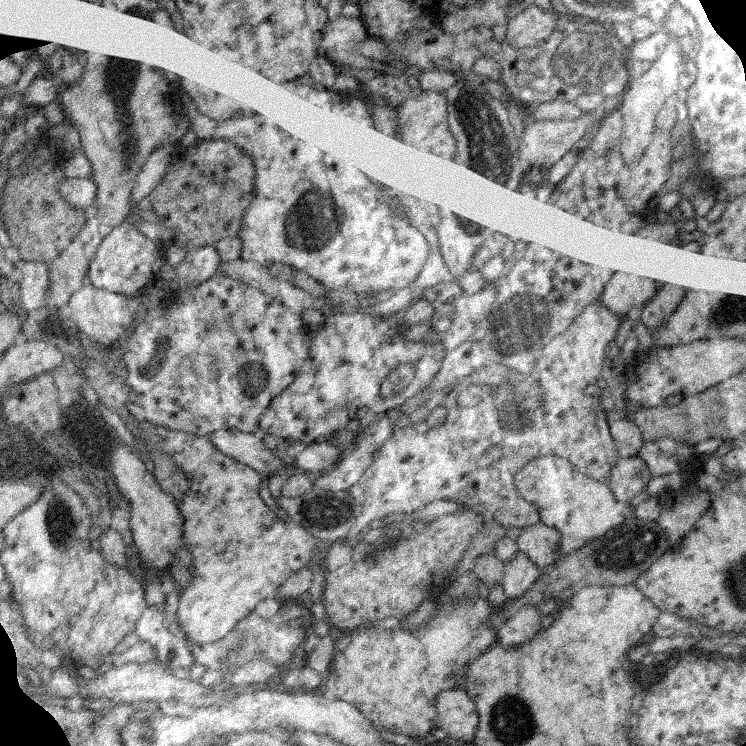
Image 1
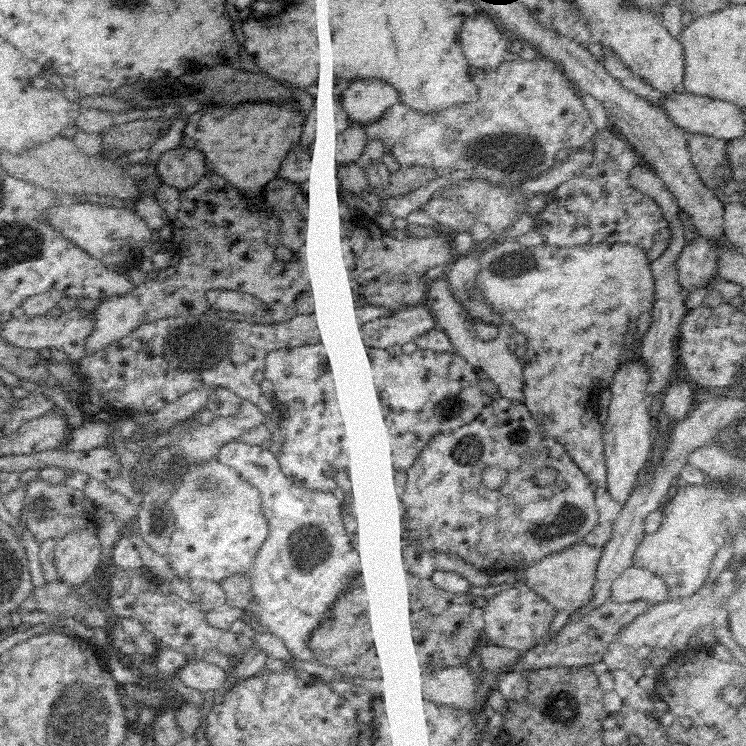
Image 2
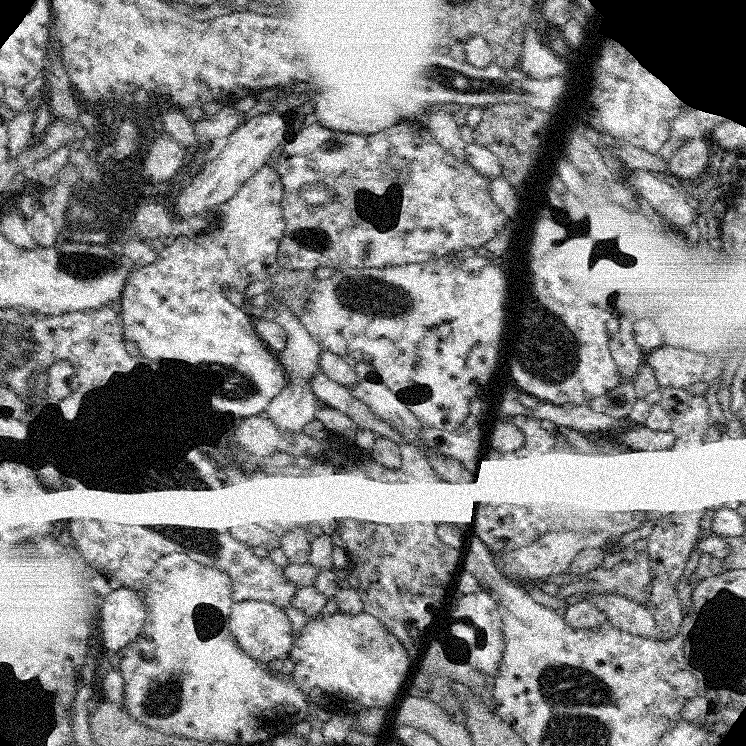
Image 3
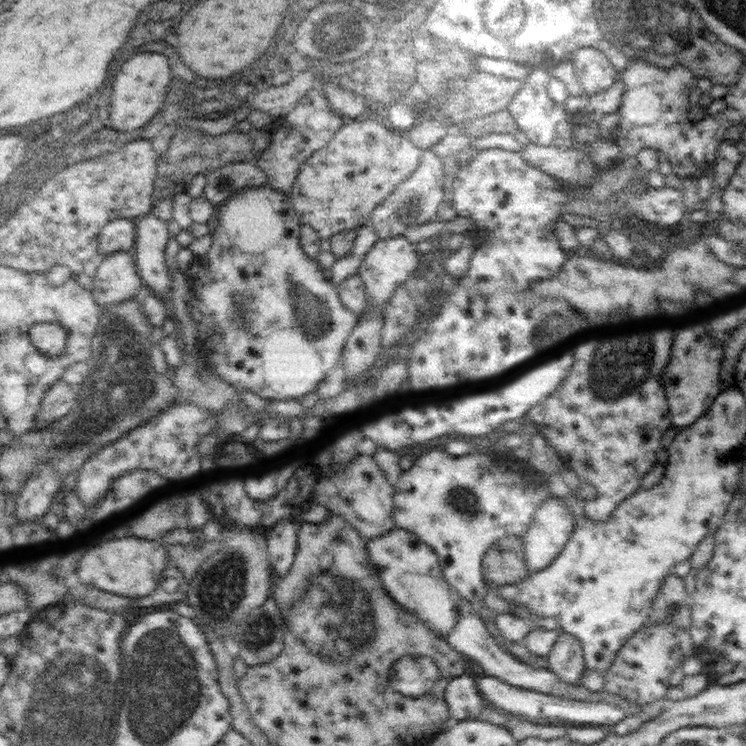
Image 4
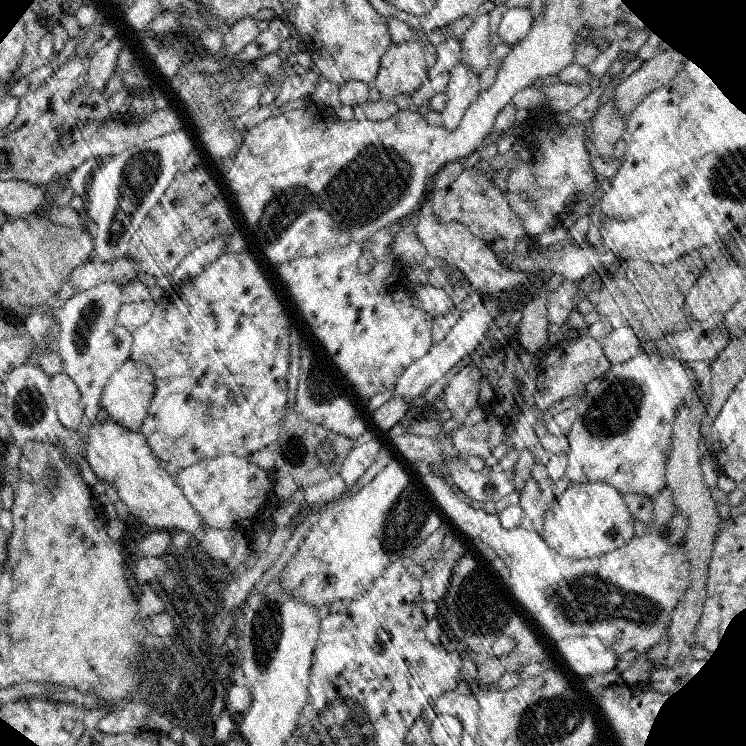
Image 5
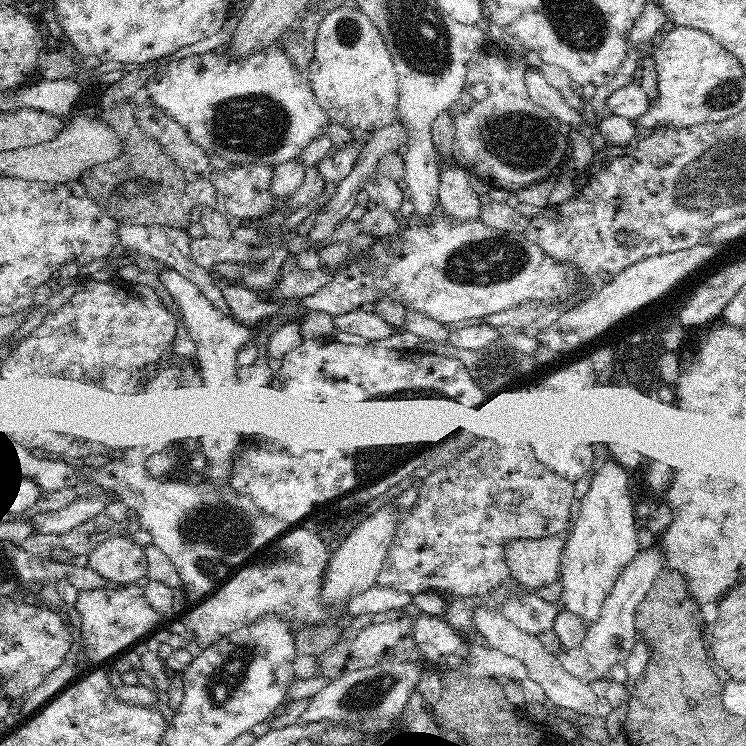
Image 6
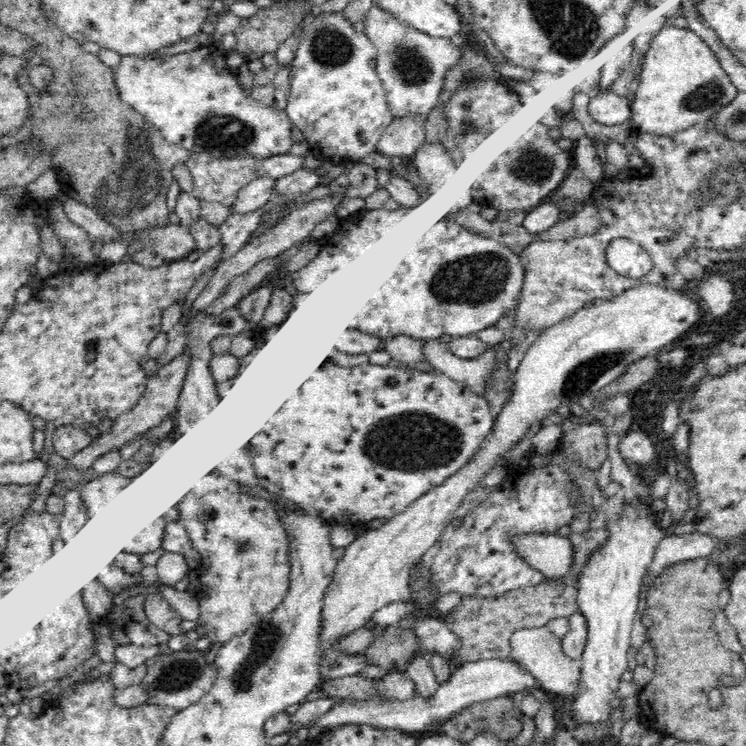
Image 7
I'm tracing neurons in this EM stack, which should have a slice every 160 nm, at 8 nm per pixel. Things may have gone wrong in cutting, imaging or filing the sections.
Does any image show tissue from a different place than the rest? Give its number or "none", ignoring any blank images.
4

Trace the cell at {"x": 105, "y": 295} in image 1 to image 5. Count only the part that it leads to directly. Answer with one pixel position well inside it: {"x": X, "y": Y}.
{"x": 127, "y": 393}

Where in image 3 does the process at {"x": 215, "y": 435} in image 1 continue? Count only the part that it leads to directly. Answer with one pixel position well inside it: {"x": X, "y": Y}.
{"x": 292, "y": 407}

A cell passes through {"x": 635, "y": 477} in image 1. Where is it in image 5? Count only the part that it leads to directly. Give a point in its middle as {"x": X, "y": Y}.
{"x": 621, "y": 344}

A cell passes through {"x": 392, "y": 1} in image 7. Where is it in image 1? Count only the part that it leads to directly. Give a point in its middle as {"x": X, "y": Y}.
{"x": 456, "y": 714}

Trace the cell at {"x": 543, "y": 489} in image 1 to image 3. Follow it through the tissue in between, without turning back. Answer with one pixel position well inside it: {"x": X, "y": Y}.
{"x": 350, "y": 662}

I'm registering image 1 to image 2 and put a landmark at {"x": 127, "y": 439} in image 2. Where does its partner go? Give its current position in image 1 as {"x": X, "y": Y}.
{"x": 546, "y": 173}

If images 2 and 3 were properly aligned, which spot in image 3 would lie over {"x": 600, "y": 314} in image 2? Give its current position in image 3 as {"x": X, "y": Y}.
{"x": 167, "y": 292}

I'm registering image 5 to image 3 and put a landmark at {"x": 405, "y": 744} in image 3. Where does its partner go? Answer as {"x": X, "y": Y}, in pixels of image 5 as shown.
{"x": 725, "y": 342}

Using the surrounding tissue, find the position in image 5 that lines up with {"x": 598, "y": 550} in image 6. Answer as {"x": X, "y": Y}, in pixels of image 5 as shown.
{"x": 113, "y": 456}

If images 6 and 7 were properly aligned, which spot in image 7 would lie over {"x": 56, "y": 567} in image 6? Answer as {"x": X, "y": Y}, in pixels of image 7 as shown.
{"x": 36, "y": 515}

